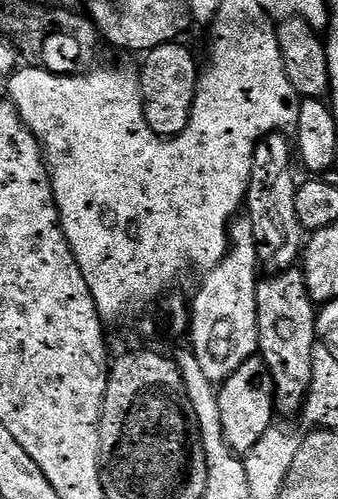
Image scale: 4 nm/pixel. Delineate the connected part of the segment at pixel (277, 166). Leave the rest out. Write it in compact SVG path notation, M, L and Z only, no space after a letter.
M284 133L267 135L254 149L246 213L253 221L260 262L265 268L272 267L268 269L284 269L298 259L296 242L302 236L302 228L295 205L298 178L292 172L292 159L294 163L294 143Z

